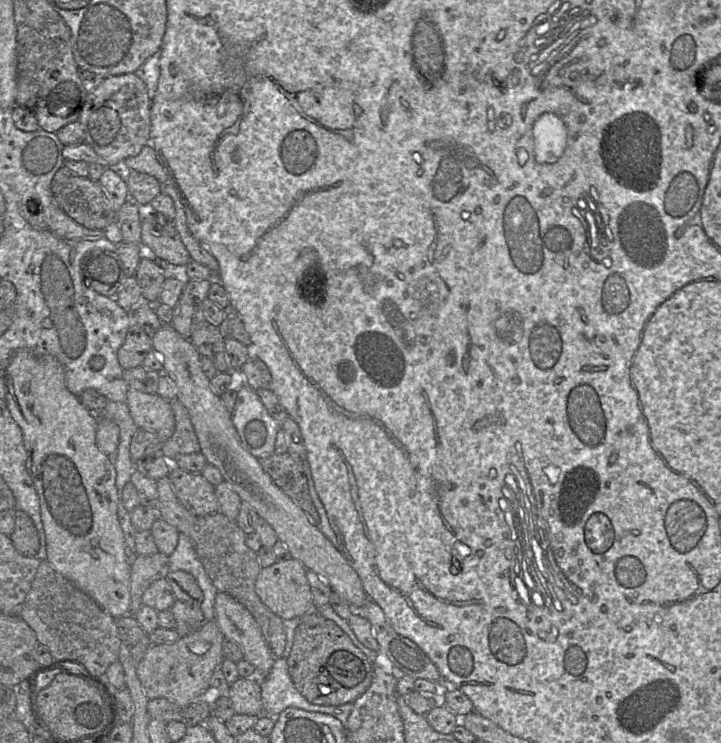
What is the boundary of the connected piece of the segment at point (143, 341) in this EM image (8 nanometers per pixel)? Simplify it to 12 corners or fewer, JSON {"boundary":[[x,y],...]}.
{"boundary":[[131,324],[117,352],[123,370],[141,366],[152,338]]}

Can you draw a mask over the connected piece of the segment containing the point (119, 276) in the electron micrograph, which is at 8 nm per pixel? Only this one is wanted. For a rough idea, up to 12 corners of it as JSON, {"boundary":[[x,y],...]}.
{"boundary":[[116,252],[81,261],[86,287],[114,298],[126,275]]}

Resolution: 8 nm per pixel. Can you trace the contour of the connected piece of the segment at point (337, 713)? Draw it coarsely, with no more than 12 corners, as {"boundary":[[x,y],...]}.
{"boundary":[[287,659],[259,677],[262,715],[295,707],[334,716],[346,725],[353,703],[315,705],[295,687]]}

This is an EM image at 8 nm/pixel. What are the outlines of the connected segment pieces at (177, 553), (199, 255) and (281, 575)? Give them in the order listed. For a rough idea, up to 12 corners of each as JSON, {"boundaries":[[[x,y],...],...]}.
{"boundaries":[[[179,533],[168,558],[170,572],[182,570],[203,592],[206,621],[215,618],[218,590],[207,575],[190,538]],[[169,181],[160,183],[160,192],[174,204],[173,224],[190,255],[206,266],[217,279],[215,257],[194,236],[187,225],[181,200]],[[294,558],[262,568],[255,590],[283,620],[314,609],[307,569]]]}

